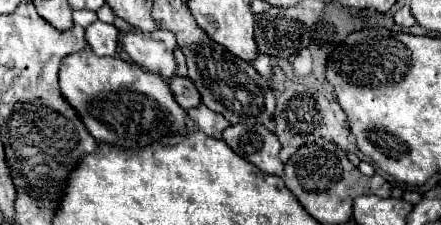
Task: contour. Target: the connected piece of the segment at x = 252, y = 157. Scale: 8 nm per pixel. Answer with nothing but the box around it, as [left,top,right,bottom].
[223,124,283,176]

